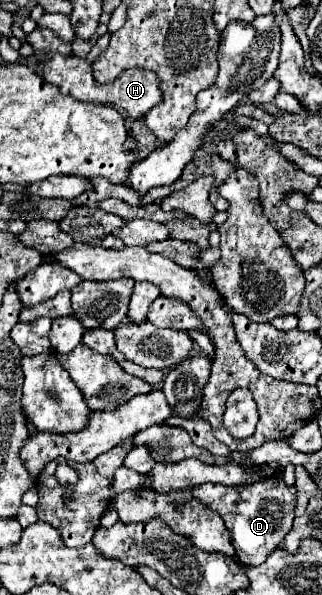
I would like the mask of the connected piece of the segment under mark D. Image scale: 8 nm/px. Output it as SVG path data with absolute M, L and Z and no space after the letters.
M274 474L268 480L254 482L250 486L218 486L218 484L202 484L194 490L184 492L170 492L168 498L174 498L176 502L188 502L192 498L198 498L208 508L218 512L230 532L232 546L236 550L236 556L246 566L258 566L262 564L272 550L276 550L284 536L292 528L294 520L294 506L296 506L296 488L288 488L280 474Z

